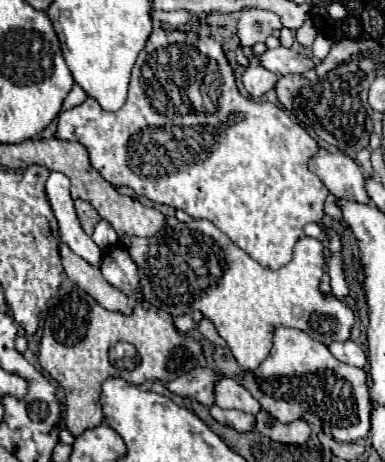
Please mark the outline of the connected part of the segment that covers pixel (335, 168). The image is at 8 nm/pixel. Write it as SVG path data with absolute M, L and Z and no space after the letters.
M319 148L319 154L309 162L309 170L315 172L327 190L339 200L361 204L369 202L363 170L355 164L353 158L345 154L331 154L325 148Z

